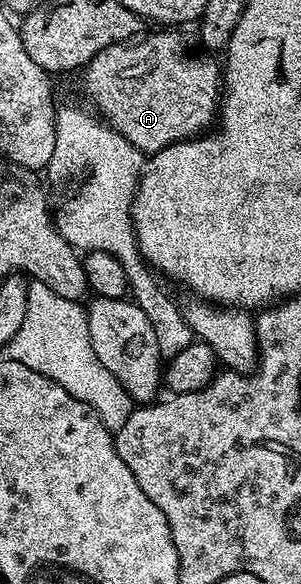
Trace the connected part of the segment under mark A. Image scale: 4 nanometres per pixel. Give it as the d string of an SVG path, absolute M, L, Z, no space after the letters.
M182 30L154 31L158 32L100 50L80 72L82 88L94 103L93 111L143 154L153 154L182 140L203 135L215 123L220 111L220 89L224 84L219 61L217 64L215 57L197 39L189 40Z

